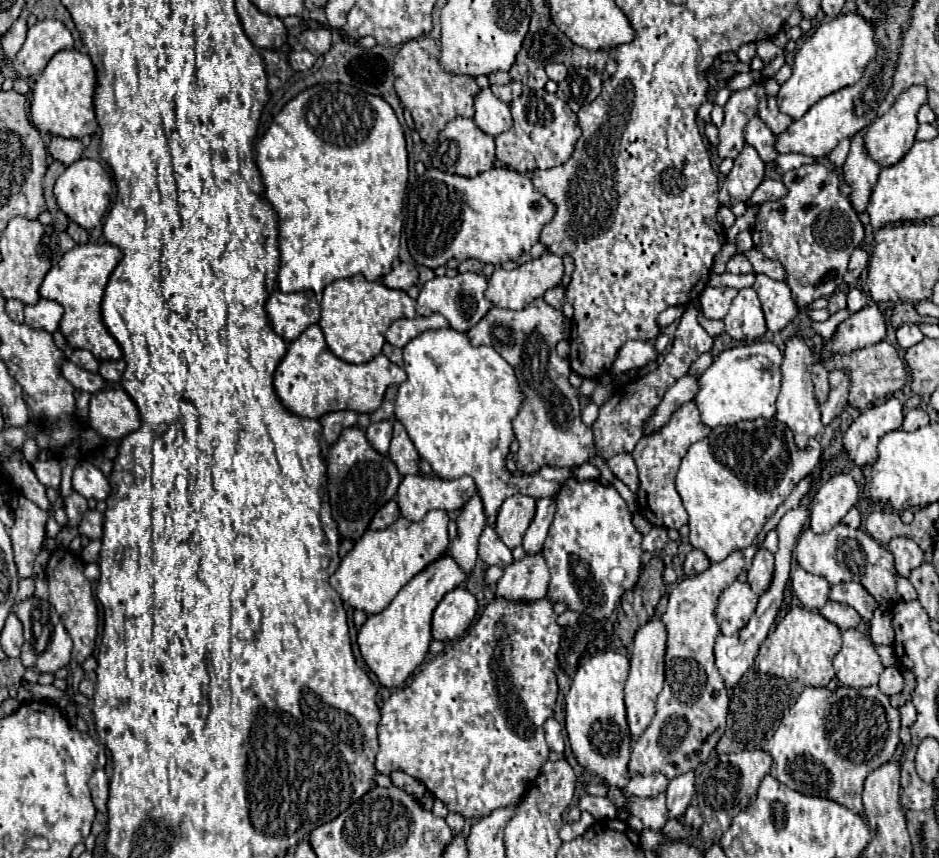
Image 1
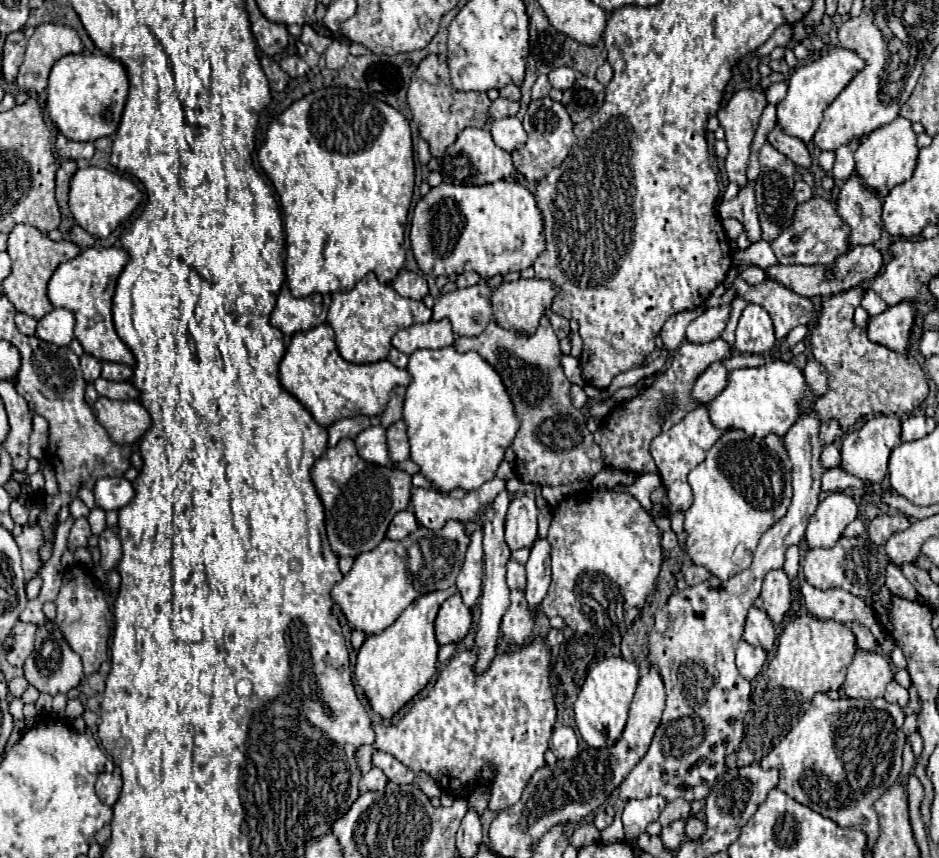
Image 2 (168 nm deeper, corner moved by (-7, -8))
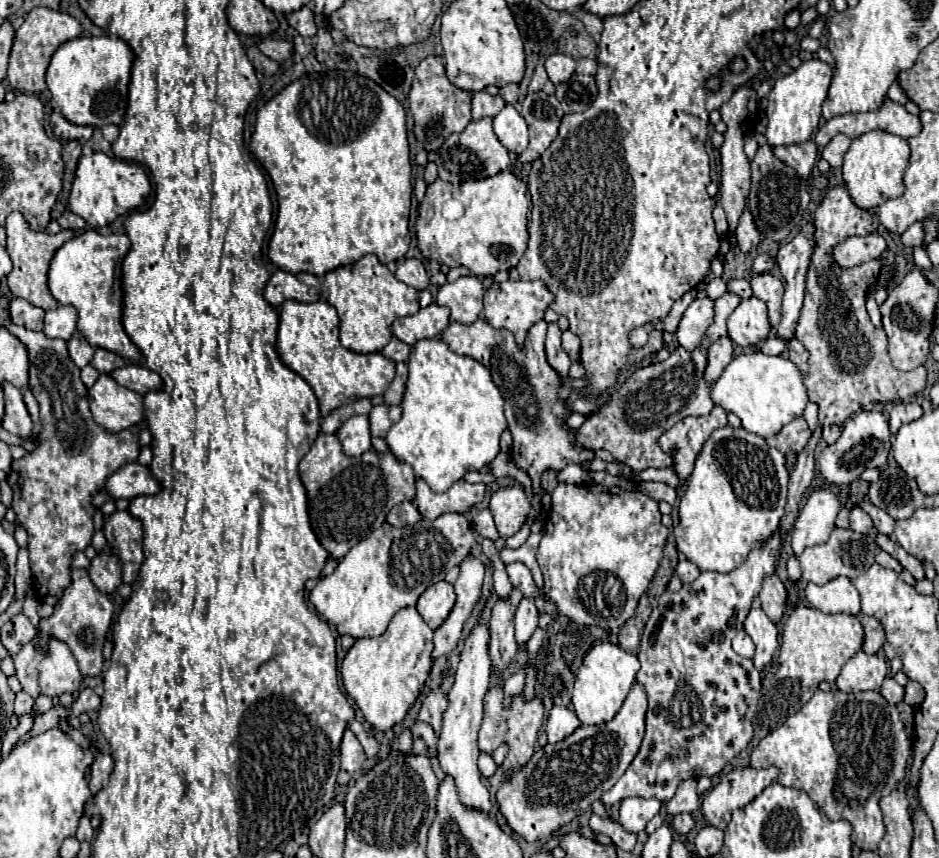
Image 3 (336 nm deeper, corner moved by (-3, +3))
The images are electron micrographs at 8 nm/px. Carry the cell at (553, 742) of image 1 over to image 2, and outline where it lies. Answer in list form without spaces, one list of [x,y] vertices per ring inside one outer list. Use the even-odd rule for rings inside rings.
[[[556,726],[550,738],[550,750],[556,758],[572,760],[578,756],[578,738],[570,726]]]

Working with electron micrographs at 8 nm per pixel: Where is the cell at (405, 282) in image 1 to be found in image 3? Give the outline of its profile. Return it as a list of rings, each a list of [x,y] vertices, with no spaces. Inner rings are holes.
[[[400,259],[396,277],[402,283],[406,283],[406,285],[418,289],[418,291],[422,291],[422,289],[426,289],[430,285],[428,273],[420,259]]]

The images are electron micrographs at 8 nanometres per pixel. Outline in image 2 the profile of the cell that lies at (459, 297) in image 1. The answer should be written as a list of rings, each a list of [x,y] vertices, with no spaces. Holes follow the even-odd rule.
[[[486,282],[470,288],[456,288],[436,298],[432,308],[432,320],[448,318],[456,336],[478,336],[492,318],[490,306],[492,288]]]

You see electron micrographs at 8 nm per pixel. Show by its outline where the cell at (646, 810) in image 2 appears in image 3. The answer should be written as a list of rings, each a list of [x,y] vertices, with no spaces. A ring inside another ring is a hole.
[[[628,797],[620,803],[620,825],[628,833],[640,833],[644,831],[646,823],[660,811],[660,801],[656,799],[640,799],[640,797]]]

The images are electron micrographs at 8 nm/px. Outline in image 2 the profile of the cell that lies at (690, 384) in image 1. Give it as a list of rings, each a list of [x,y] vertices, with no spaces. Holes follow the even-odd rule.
[[[714,362],[712,366],[706,368],[706,372],[702,372],[698,376],[690,394],[696,402],[708,404],[710,400],[714,400],[724,390],[724,384],[728,384],[728,372],[722,366],[722,362]]]

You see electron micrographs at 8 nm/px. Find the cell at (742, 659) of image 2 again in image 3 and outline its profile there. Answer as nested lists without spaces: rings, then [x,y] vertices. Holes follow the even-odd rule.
[[[740,631],[736,633],[736,637],[732,639],[732,647],[738,655],[752,659],[754,657],[754,643],[752,641],[740,641]]]

